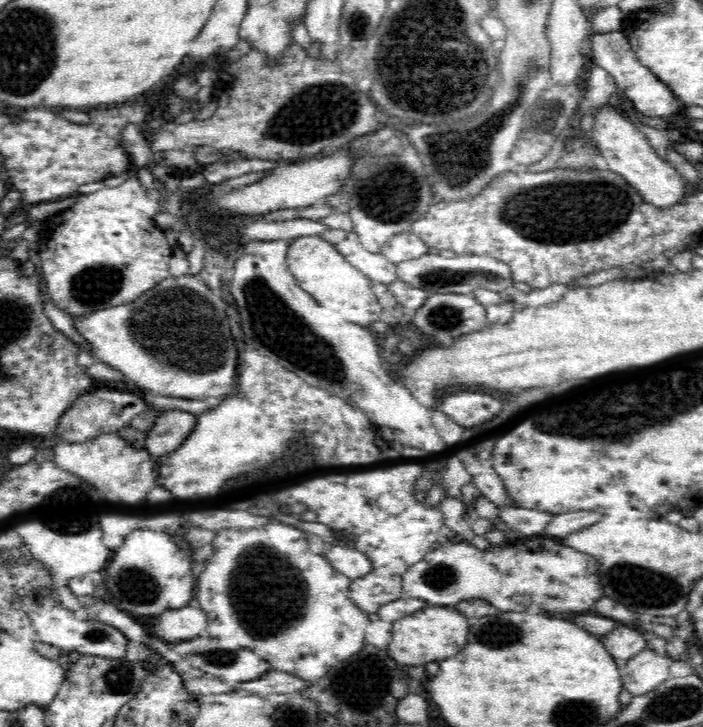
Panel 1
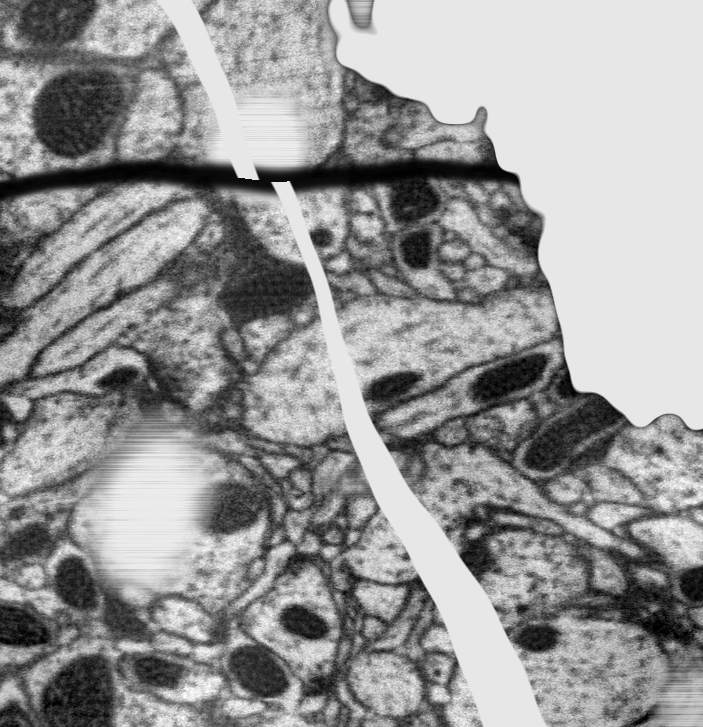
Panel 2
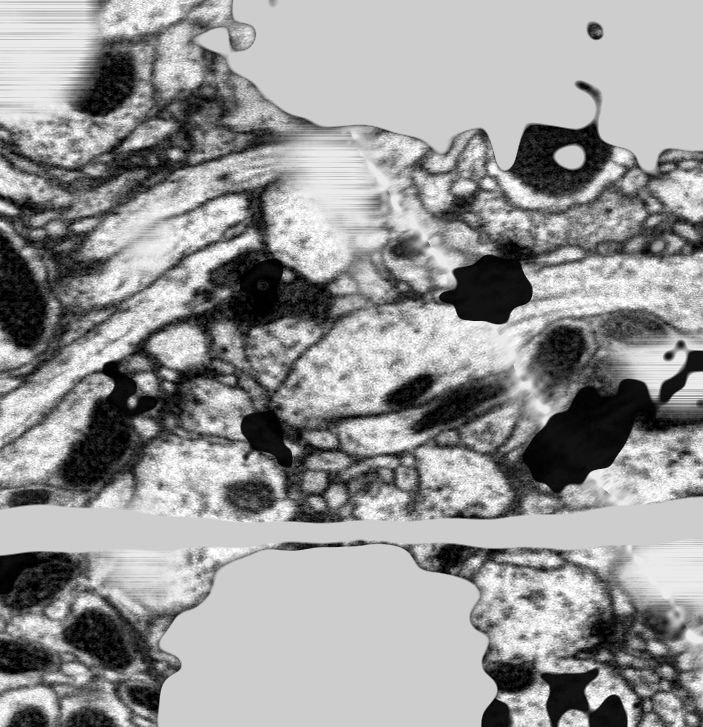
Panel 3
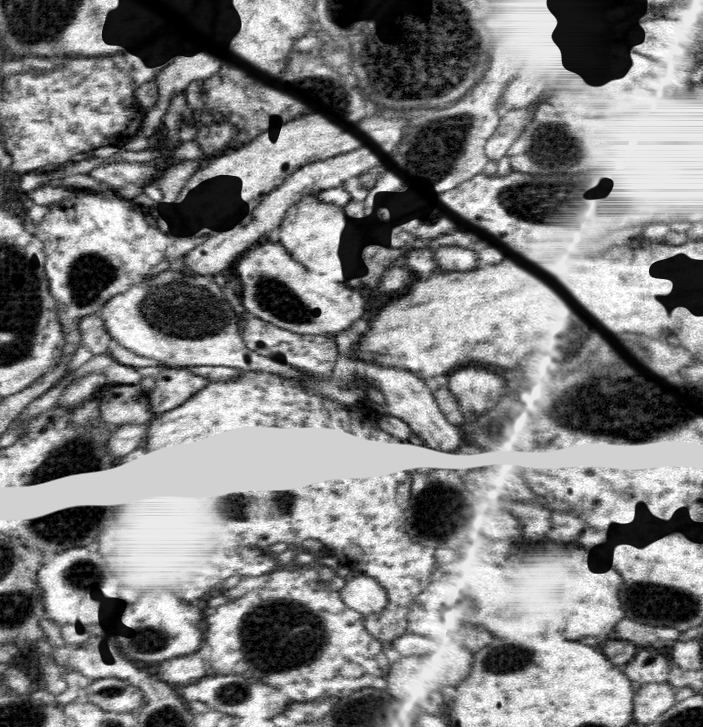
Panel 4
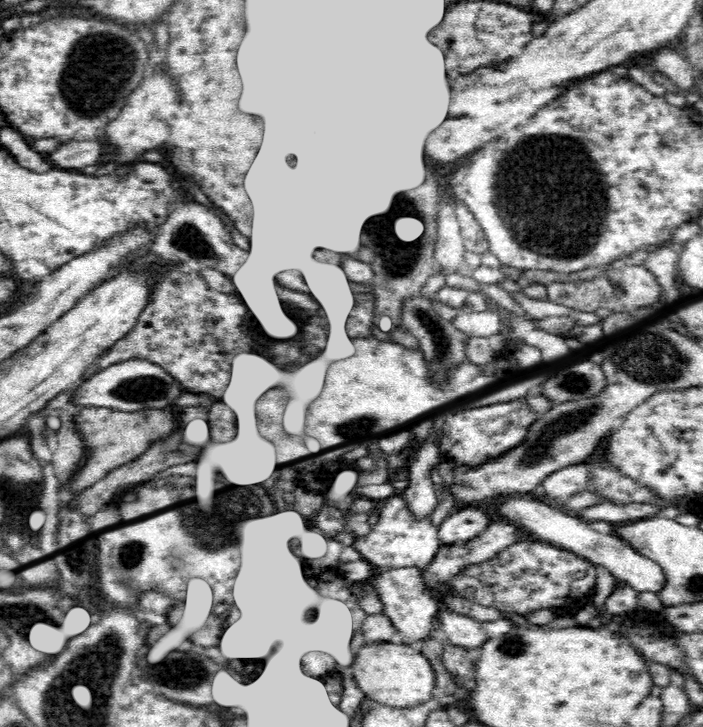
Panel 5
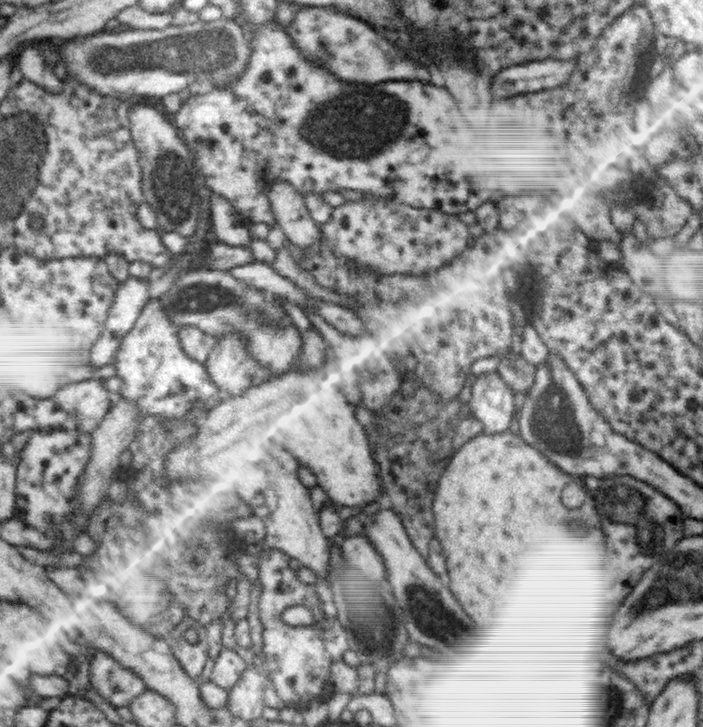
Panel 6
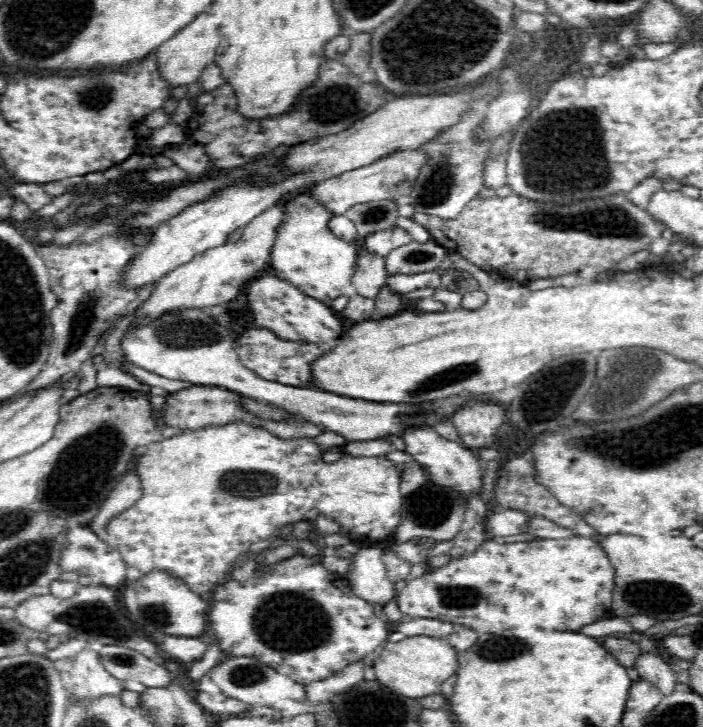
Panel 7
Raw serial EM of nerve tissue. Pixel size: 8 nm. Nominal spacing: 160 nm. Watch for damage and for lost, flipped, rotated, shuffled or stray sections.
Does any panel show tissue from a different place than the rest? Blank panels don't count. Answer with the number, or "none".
6

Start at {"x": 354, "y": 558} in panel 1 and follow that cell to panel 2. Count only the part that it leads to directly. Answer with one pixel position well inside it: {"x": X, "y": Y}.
{"x": 385, "y": 601}

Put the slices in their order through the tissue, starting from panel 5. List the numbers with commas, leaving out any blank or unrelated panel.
5, 2, 3, 7, 4, 1

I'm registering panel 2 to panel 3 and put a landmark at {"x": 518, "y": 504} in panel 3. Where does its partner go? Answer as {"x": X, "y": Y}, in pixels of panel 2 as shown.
{"x": 530, "y": 494}

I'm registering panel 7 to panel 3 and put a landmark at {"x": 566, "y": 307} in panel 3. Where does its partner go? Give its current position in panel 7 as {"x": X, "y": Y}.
{"x": 572, "y": 336}

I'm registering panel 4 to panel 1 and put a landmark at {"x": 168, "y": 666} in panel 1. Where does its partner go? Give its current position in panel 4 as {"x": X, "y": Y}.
{"x": 172, "y": 707}

